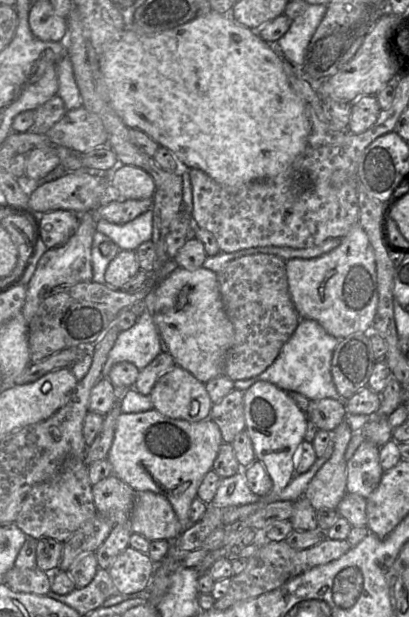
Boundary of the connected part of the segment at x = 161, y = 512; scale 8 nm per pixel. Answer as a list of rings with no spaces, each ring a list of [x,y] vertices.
[[[151,491],[138,492],[129,519],[133,533],[149,541],[174,541],[183,528],[166,497]]]

